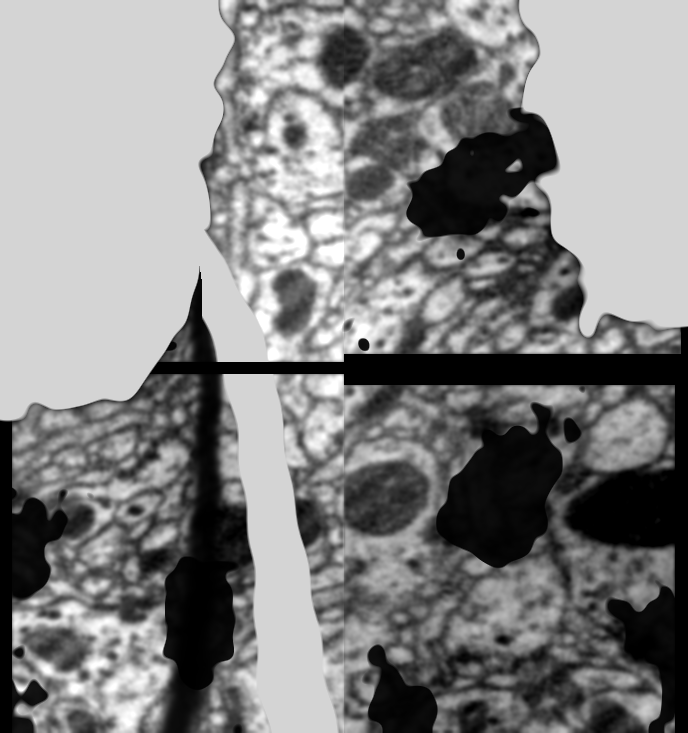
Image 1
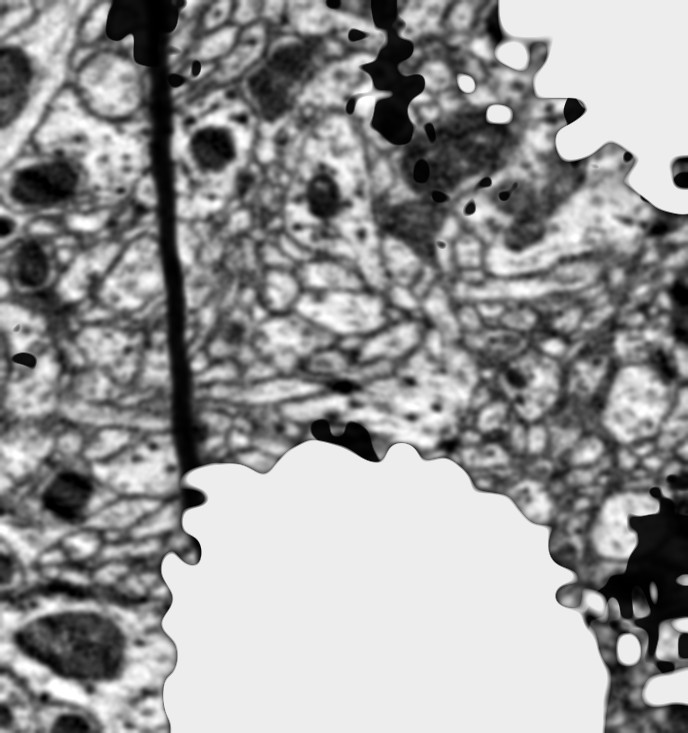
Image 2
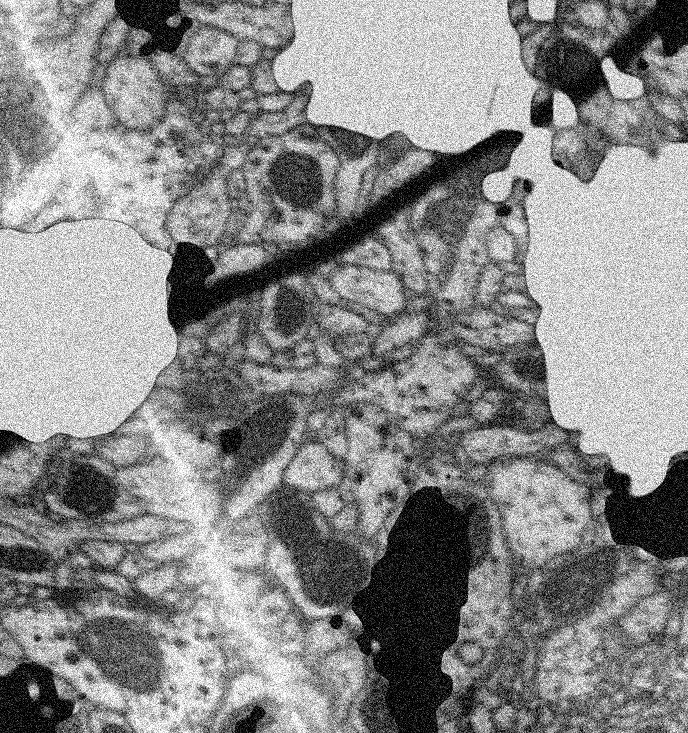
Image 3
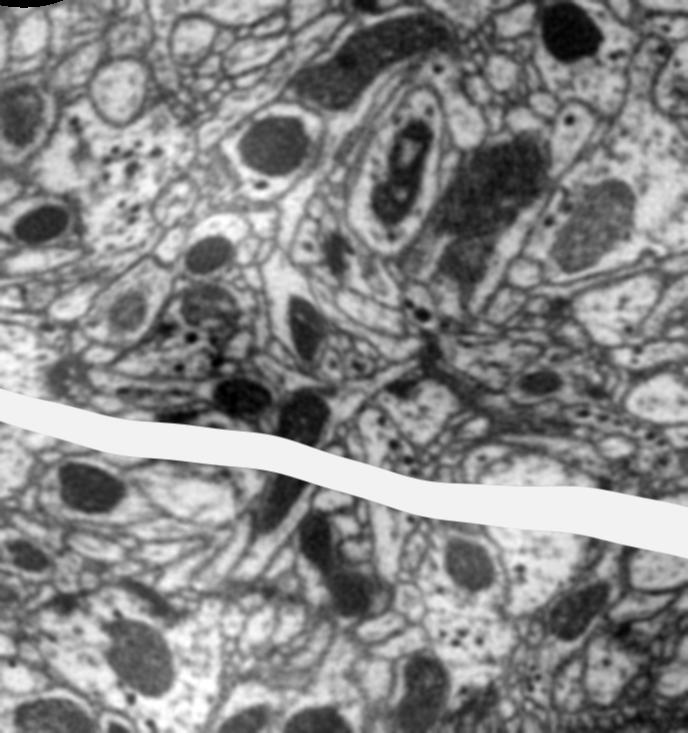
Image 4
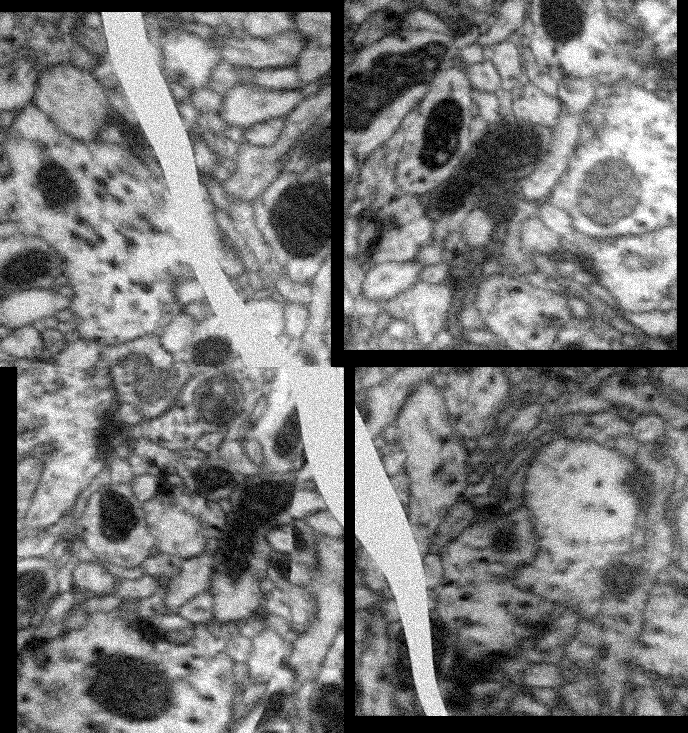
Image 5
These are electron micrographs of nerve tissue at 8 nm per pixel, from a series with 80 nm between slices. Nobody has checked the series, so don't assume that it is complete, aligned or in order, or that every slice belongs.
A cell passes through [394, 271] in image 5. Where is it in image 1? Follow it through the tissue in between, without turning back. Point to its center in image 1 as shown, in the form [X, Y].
[360, 242]

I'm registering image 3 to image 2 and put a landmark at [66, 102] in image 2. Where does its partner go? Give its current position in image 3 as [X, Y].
[94, 113]

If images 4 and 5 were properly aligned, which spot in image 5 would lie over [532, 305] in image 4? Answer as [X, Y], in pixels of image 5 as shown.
[567, 255]

